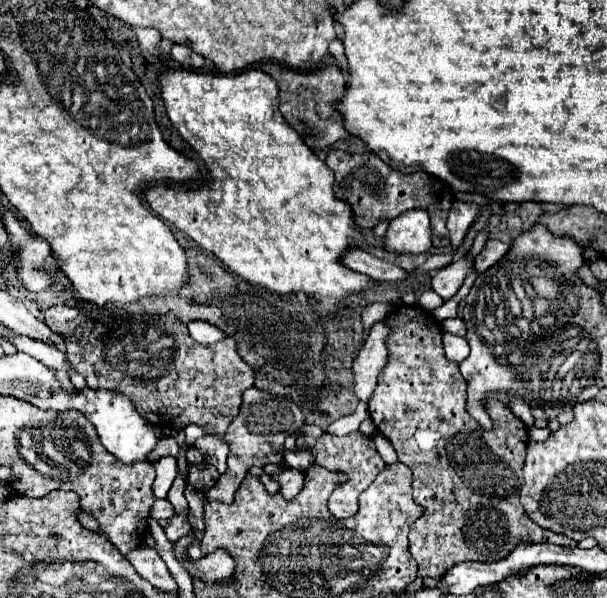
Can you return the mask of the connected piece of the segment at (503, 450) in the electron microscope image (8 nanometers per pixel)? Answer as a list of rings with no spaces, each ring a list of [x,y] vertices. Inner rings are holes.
[[[400,305],[396,309],[392,309],[384,321],[388,327],[390,327],[390,333],[386,337],[386,347],[388,347],[388,361],[382,369],[382,373],[378,375],[378,385],[374,389],[374,395],[372,399],[368,401],[368,409],[370,409],[370,417],[372,421],[376,423],[378,431],[392,443],[396,455],[398,455],[398,461],[402,461],[404,465],[410,467],[412,471],[412,491],[414,491],[414,499],[426,509],[424,517],[420,517],[412,527],[410,527],[410,555],[418,561],[418,577],[430,577],[430,579],[436,579],[442,577],[442,573],[446,573],[446,569],[450,569],[454,563],[468,563],[468,561],[480,561],[480,563],[494,563],[494,561],[500,561],[504,557],[508,557],[516,547],[518,543],[554,543],[554,545],[562,545],[562,547],[576,547],[578,543],[574,539],[550,539],[550,531],[548,529],[542,529],[538,527],[534,521],[530,521],[530,517],[526,515],[520,499],[518,499],[518,493],[520,493],[520,487],[522,487],[522,465],[524,465],[524,457],[526,457],[526,445],[528,445],[528,429],[526,425],[514,417],[514,413],[510,413],[510,409],[498,401],[498,399],[486,399],[486,411],[492,419],[492,429],[482,429],[478,425],[478,421],[466,411],[466,383],[460,375],[460,369],[458,365],[454,365],[452,361],[446,359],[444,355],[444,347],[442,347],[442,329],[440,329],[440,323],[438,319],[422,309],[422,307],[414,307],[414,305]]]

